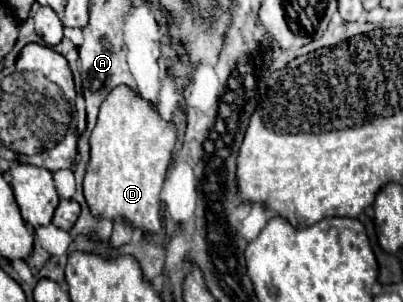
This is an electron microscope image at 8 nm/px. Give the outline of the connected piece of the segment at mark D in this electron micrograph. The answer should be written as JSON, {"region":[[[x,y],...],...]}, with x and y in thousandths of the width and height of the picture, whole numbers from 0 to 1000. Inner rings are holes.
{"region":[[[298,278],[288,285],[248,351],[238,424],[223,450],[223,536],[208,583],[208,649],[233,715],[258,722],[308,722],[328,735],[333,755],[392,768],[397,735],[397,629],[412,589],[412,563],[427,536],[427,497],[437,483],[437,417],[407,397],[367,331],[357,331],[337,298]]]}

